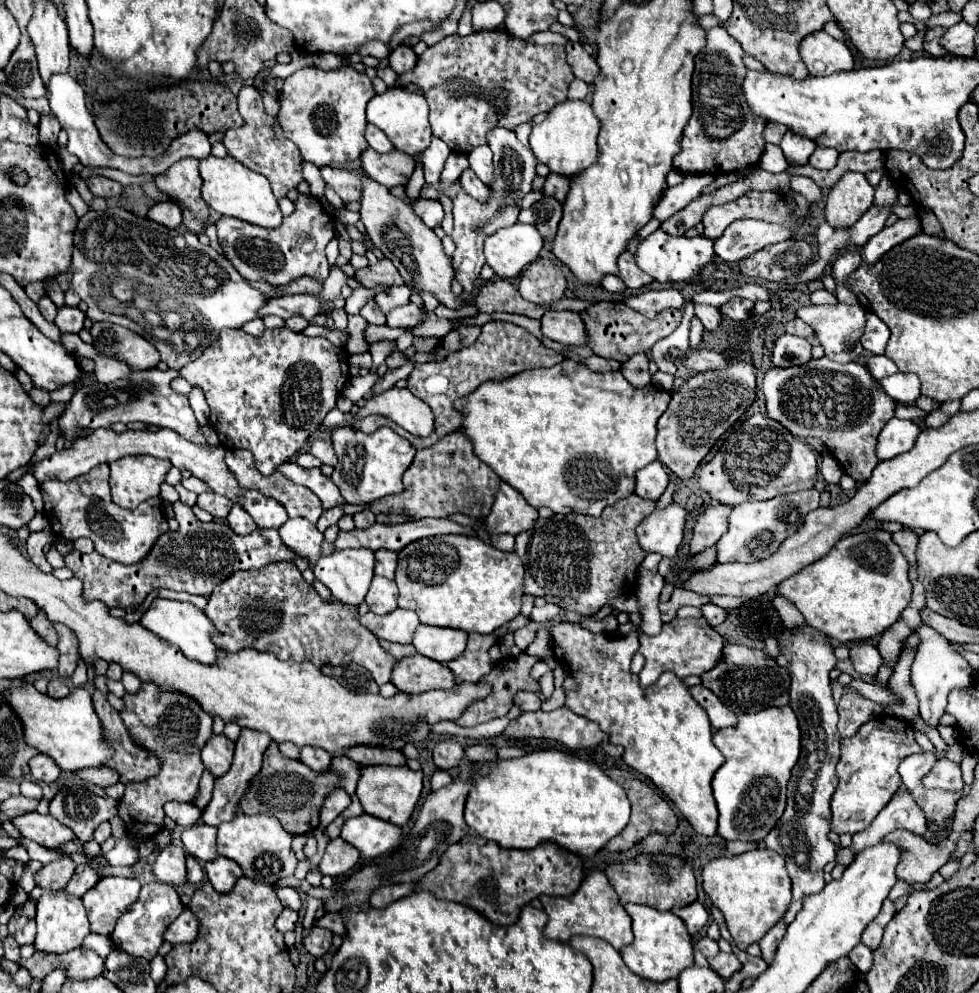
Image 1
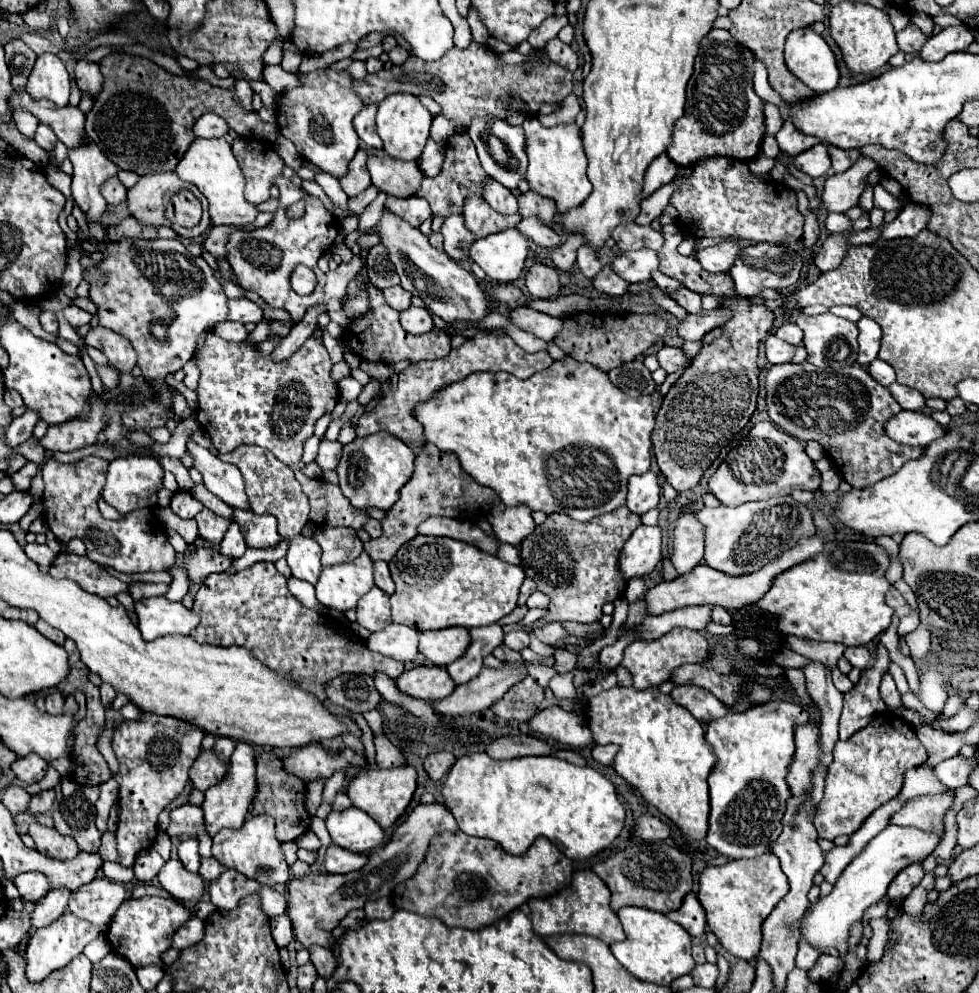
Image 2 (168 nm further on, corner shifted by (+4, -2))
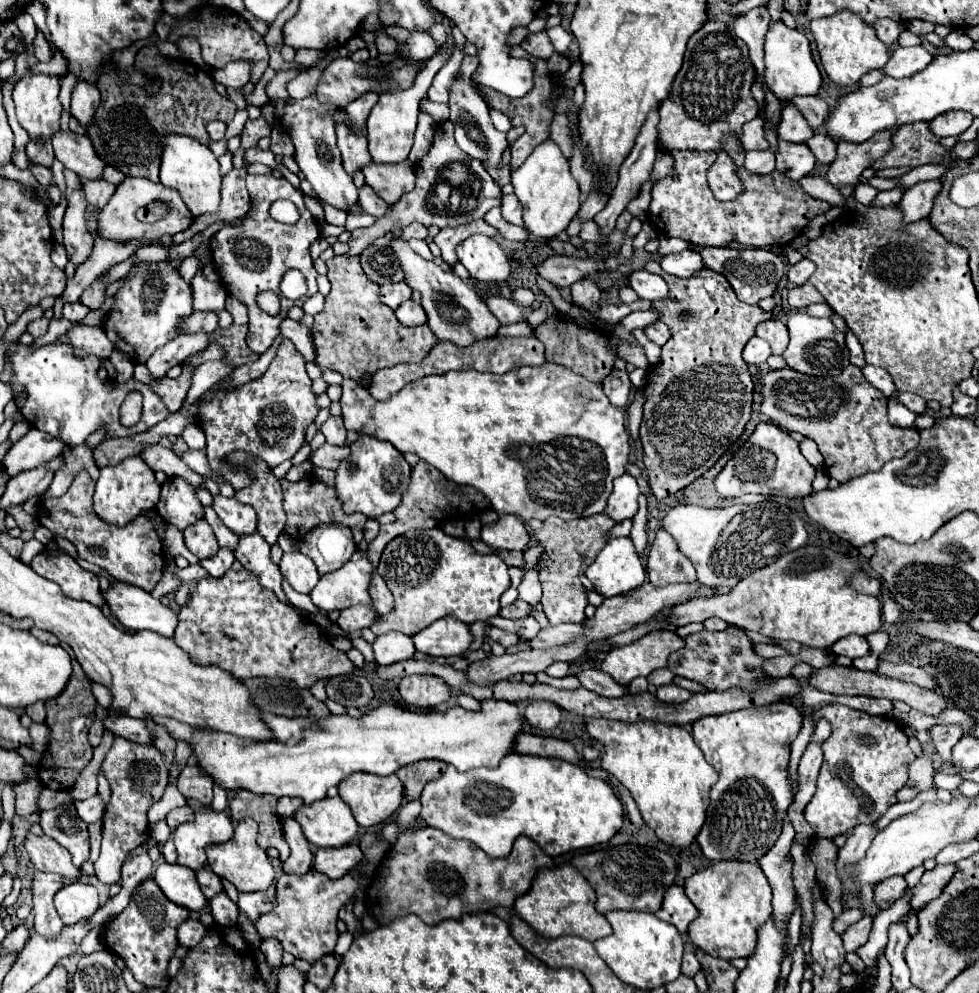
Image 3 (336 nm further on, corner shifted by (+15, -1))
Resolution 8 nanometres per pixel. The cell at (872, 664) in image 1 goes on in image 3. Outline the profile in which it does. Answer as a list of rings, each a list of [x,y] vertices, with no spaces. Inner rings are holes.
[[[852,635],[852,637],[844,637],[840,641],[836,641],[832,645],[832,653],[834,655],[846,655],[850,659],[856,659],[856,657],[864,657],[870,653],[870,645],[866,641],[866,637],[860,637],[860,635]]]

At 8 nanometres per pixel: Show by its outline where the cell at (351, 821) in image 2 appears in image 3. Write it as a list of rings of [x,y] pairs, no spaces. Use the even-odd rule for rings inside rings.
[[[326,797],[304,805],[294,819],[302,825],[306,839],[316,847],[342,847],[356,839],[358,823],[340,797]]]

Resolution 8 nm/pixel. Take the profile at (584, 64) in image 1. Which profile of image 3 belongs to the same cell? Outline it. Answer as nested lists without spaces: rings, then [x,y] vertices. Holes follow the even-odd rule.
[[[546,31],[528,35],[528,37],[524,39],[522,49],[528,51],[532,57],[538,57],[538,59],[550,59],[550,57],[554,55],[554,45],[550,43]]]

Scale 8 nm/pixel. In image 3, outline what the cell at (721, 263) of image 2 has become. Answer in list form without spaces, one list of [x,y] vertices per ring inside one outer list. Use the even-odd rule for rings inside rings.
[[[686,249],[682,253],[666,255],[660,261],[660,265],[666,269],[666,273],[670,273],[674,277],[692,277],[694,273],[698,273],[706,267],[702,255],[696,249]]]

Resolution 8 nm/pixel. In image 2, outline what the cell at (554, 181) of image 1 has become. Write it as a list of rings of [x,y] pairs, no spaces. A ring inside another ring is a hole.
[[[523,192],[517,196],[517,202],[519,202],[519,214],[521,218],[527,218],[527,216],[535,216],[539,218],[541,222],[547,222],[547,226],[553,226],[555,222],[555,202],[549,200],[549,198],[543,198],[535,192]]]

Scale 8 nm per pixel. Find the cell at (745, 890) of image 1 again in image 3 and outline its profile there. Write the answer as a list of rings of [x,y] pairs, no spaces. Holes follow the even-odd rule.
[[[718,861],[696,871],[684,885],[688,899],[696,905],[698,917],[690,923],[688,935],[698,949],[720,957],[750,957],[756,947],[756,929],[772,915],[772,889],[758,863]]]

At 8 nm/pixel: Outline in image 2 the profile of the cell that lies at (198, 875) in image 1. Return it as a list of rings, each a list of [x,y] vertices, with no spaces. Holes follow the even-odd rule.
[[[187,838],[177,846],[177,856],[183,862],[183,866],[189,872],[197,872],[199,870],[199,852],[197,852],[197,838]]]

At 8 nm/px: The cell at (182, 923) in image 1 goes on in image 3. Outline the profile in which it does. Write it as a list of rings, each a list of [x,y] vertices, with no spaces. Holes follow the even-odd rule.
[[[186,919],[180,927],[178,927],[178,943],[180,945],[184,945],[184,947],[196,947],[200,941],[202,941],[202,937],[204,937],[204,933],[206,933],[208,929],[198,921],[198,919]]]

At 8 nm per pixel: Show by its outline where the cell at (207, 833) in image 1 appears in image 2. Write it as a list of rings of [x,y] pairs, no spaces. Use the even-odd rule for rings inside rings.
[[[201,858],[199,874],[205,878],[205,882],[215,882],[215,878],[219,878],[221,872],[223,872],[223,866],[215,858]]]

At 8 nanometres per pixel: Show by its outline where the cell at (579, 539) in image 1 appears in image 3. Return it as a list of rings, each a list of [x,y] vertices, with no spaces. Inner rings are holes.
[[[598,513],[592,517],[580,517],[572,521],[564,521],[560,517],[548,517],[542,529],[536,531],[536,541],[544,547],[544,553],[538,559],[540,565],[538,577],[544,589],[542,607],[550,625],[582,623],[586,619],[584,615],[584,609],[588,605],[586,587],[582,585],[580,577],[608,543],[608,533],[612,531],[614,525],[616,525],[614,519],[610,519],[606,513]]]

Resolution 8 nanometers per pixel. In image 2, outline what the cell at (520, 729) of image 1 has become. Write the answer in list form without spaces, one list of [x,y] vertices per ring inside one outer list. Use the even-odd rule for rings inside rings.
[[[549,706],[539,710],[529,722],[529,728],[541,738],[555,740],[559,744],[567,744],[575,748],[593,744],[593,734],[587,722],[579,718],[575,712],[563,710],[561,706]]]

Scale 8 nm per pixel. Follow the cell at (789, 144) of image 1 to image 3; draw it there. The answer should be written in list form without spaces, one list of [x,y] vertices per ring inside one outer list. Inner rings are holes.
[[[786,105],[778,125],[778,137],[790,143],[806,143],[808,137],[812,135],[814,131],[808,125],[808,121],[802,117],[802,113],[794,105]]]

